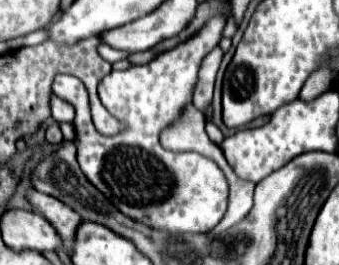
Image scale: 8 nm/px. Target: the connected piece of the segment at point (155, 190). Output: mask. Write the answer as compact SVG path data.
M213 17L197 35L193 35L189 41L181 43L179 47L165 51L157 55L147 65L133 65L127 71L111 71L103 83L98 86L98 96L103 105L117 119L125 125L123 131L117 135L103 135L95 129L91 115L89 115L89 99L85 85L71 75L57 75L53 83L53 93L61 97L63 101L71 103L77 111L75 115L75 129L77 129L77 161L81 165L81 171L85 177L127 217L141 221L153 229L167 231L167 233L207 233L211 231L225 215L229 205L229 183L219 169L219 165L203 157L195 151L167 151L159 143L159 133L173 123L177 123L189 103L193 103L193 91L199 81L199 67L205 55L217 47L221 39L221 31L225 27L225 21L221 17Z

